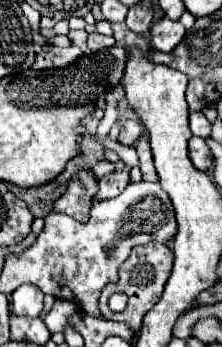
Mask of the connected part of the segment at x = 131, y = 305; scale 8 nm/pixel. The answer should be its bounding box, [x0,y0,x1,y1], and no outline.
[99,243,173,331]

